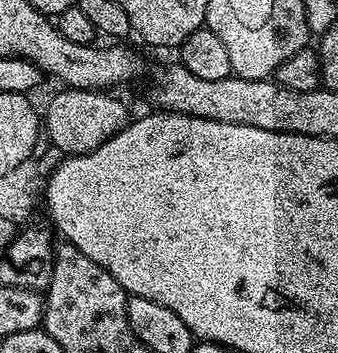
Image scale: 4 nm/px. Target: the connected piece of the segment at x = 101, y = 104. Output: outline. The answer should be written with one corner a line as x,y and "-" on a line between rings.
91,88
60,89
53,96
49,109
43,112
43,128
49,131
49,140
61,154
90,152
107,142
119,130
123,130
131,119
129,108
117,97
105,90

